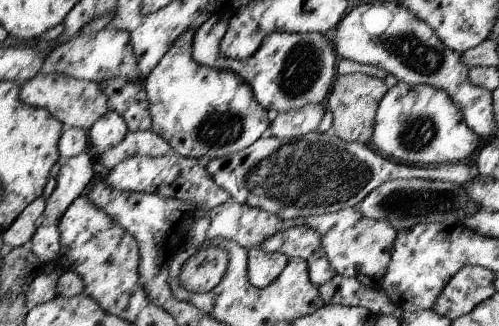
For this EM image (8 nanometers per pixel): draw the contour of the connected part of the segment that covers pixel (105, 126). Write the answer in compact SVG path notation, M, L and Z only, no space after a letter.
M110 109L89 130L90 143L96 154L118 145L129 131L124 118Z

